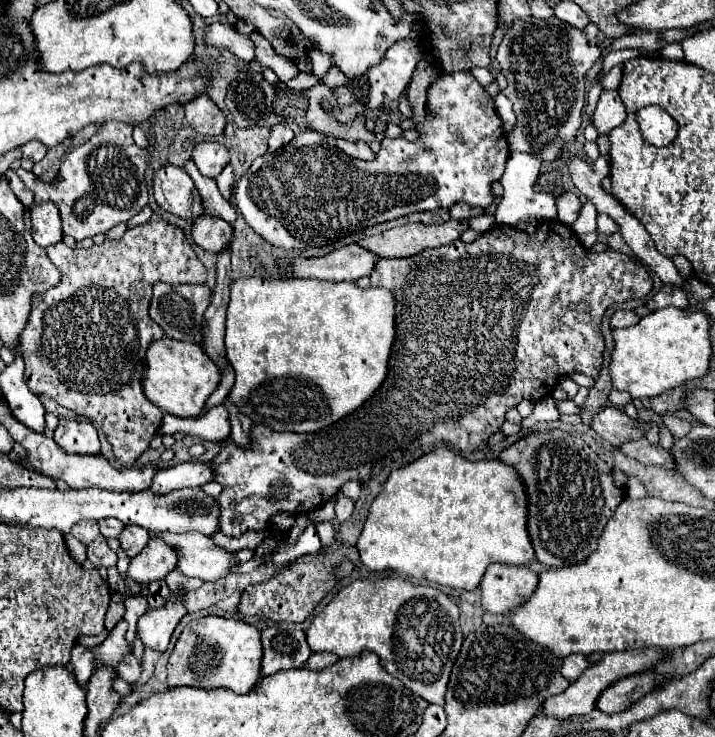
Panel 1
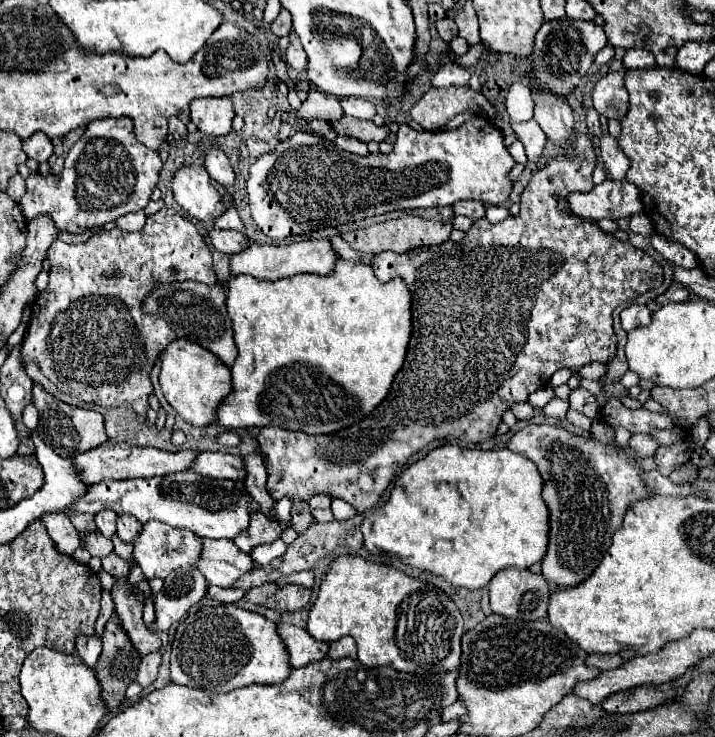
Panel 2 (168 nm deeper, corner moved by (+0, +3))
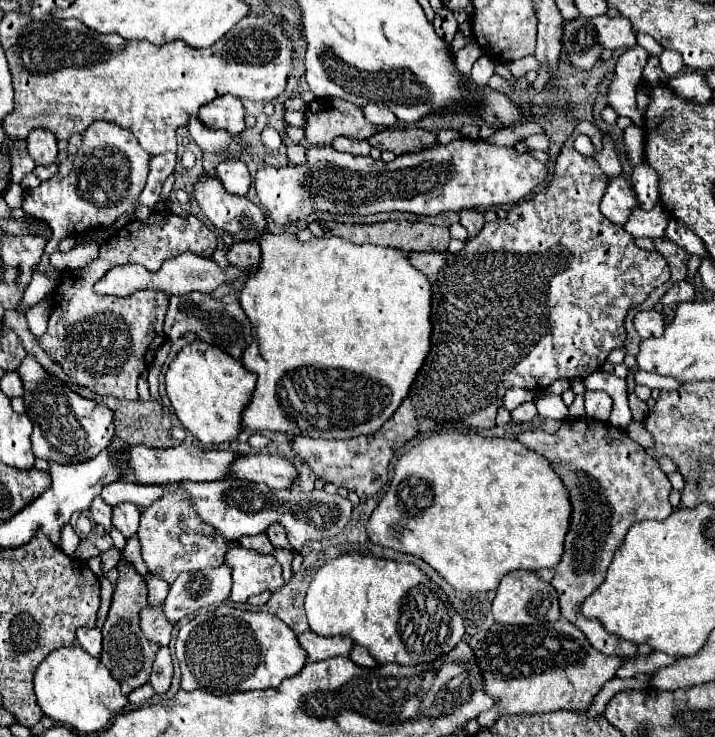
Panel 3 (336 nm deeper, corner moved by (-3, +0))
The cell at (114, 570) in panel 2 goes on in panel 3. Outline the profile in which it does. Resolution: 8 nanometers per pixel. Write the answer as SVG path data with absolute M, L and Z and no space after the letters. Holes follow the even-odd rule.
M109 548L109 552L101 552L99 558L101 558L103 572L107 572L107 570L111 570L111 568L115 568L115 566L119 564L119 560L121 560L121 552L119 552L117 548Z

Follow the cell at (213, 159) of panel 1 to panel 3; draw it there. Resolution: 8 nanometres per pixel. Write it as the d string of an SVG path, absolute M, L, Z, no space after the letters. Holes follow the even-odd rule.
M225 160L225 162L221 162L217 166L217 178L223 182L223 186L231 194L239 194L239 196L245 196L249 186L251 186L249 170L239 160Z

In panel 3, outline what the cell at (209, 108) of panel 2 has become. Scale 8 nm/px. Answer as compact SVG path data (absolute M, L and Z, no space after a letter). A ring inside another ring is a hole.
M235 96L215 98L213 102L205 104L199 110L201 122L205 122L209 128L225 128L233 134L239 134L247 128L243 116L245 116L243 102Z

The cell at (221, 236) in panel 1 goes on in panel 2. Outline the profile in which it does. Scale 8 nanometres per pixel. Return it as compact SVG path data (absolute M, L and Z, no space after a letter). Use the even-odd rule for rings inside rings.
M212 229L212 231L208 231L208 241L212 243L214 249L218 249L222 253L228 253L228 255L240 253L248 247L246 237L240 231L230 231L230 229Z

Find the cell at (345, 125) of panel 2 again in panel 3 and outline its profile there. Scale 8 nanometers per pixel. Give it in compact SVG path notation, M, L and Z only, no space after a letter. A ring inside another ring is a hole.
M387 128L383 132L373 134L369 138L369 142L371 142L371 146L375 146L379 150L391 150L393 154L401 156L401 154L419 152L419 150L435 146L437 144L437 134L421 130L421 128L409 128L409 130Z

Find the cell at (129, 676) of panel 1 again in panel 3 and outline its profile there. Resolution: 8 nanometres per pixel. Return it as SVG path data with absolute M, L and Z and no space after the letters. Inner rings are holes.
M163 646L157 652L149 684L155 688L157 694L165 694L169 690L169 686L171 686L171 680L173 680L173 658L171 658L169 648Z

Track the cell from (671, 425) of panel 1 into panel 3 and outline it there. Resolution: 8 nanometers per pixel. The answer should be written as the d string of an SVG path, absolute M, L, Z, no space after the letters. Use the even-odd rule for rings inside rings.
M631 422L629 426L627 426L627 434L633 438L633 440L637 440L643 448L649 448L649 446L653 446L653 438L651 438L651 434L645 430L645 426L641 424L641 422Z

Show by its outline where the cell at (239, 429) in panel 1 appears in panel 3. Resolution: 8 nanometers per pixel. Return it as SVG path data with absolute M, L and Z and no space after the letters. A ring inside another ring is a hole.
M277 524L269 526L267 536L269 536L269 540L271 540L271 544L273 544L273 548L275 548L275 550L277 550L277 548L285 548L285 550L289 550L289 552L295 552L295 550L291 548L289 540L287 540L287 534L285 534L283 526L277 526Z

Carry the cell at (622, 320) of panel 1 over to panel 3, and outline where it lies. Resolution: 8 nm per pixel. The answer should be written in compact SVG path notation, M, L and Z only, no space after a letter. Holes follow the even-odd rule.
M647 310L647 312L639 312L635 316L635 328L643 340L645 338L657 338L663 334L665 322L657 310Z

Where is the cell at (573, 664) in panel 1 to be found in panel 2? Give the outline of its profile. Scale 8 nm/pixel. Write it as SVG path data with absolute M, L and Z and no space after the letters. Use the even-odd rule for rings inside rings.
M594 653L594 655L588 655L586 659L586 667L596 667L600 671L606 671L606 669L614 669L618 665L622 665L624 659L620 655L602 655L602 653Z

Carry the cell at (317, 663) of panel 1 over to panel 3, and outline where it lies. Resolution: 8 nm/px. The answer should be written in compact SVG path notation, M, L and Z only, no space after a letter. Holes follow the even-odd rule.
M355 646L353 648L353 656L349 656L353 662L357 662L359 666L365 666L365 668L373 668L377 666L377 660L363 648L363 646Z

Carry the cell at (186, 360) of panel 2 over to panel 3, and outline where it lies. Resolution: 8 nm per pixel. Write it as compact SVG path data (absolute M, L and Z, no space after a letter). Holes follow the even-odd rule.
M195 340L179 350L175 360L171 362L167 374L167 396L175 408L181 424L201 442L201 444L223 444L233 442L243 426L243 410L249 404L251 394L255 390L257 374L245 370L241 360L235 360L225 350L211 346L203 340Z

